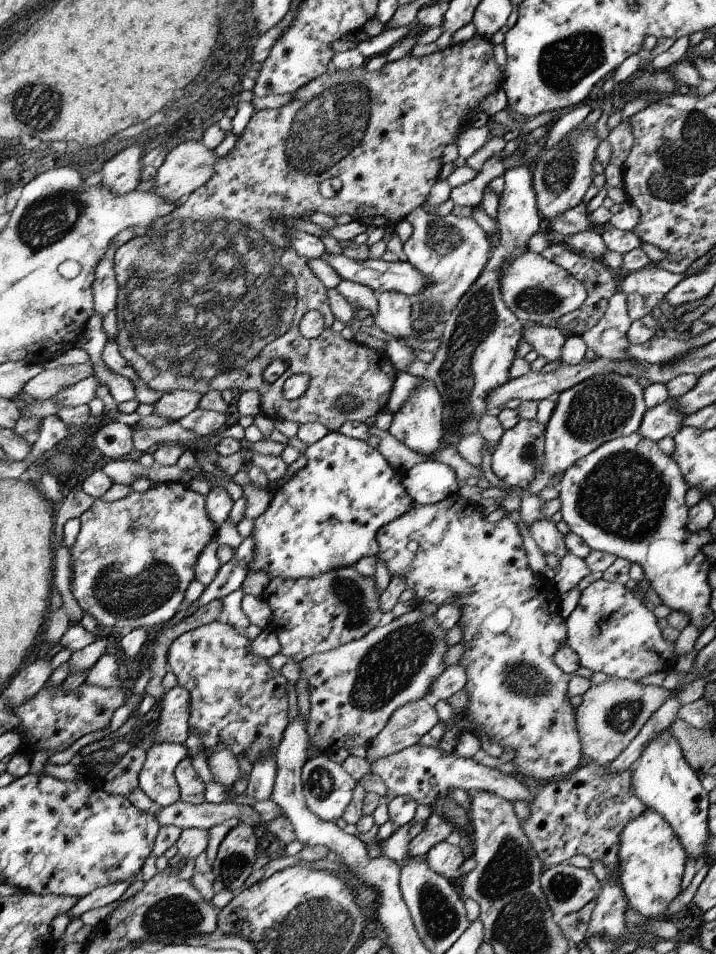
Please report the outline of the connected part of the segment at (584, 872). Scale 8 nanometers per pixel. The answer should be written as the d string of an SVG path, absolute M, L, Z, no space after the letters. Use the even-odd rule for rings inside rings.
M560 863L553 867L545 867L541 874L541 889L546 895L547 903L553 914L566 916L584 908L601 890L602 882L592 873L592 869L575 867Z

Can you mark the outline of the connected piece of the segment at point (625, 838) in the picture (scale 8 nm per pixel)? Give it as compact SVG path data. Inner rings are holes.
M648 809L626 824L620 833L618 858L619 884L625 892L627 903L644 919L662 914L681 892L687 852L674 829L659 812Z

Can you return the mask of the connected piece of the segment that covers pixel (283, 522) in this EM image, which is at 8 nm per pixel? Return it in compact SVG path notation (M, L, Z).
M329 432L324 438L311 444L304 455L308 460L306 466L296 471L293 477L289 478L282 486L273 490L273 497L268 508L258 518L254 519L254 527L250 536L253 538L255 549L253 550L253 559L247 564L248 573L265 572L270 580L278 577L284 579L313 579L334 569L352 567L364 557L375 557L377 555L379 549L377 534L380 528L407 513L414 503L412 497L404 488L403 473L394 470L377 451L377 448L372 448L367 441L355 439L340 432Z

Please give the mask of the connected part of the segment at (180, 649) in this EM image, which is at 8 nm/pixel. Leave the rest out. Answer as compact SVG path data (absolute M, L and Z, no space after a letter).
M224 620L214 621L198 628L185 632L174 639L174 642L170 645L167 656L167 663L174 676L177 678L177 684L182 688L185 688L190 695L190 718L188 718L189 728L194 728L198 734L200 734L200 742L204 745L206 750L214 750L216 752L223 750L231 750L237 758L241 755L245 757L254 764L258 762L261 758L266 759L271 755L274 755L279 744L282 742L282 732L284 728L289 726L288 724L288 698L286 698L286 679L281 671L272 670L270 664L268 664L267 658L258 658L252 648L250 648L250 640L246 638L245 634L240 634L240 630L235 629L229 623Z

